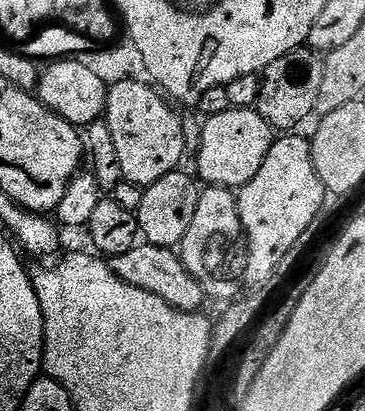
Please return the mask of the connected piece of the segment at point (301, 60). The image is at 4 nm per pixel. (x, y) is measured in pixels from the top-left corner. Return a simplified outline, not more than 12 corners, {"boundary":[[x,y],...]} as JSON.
{"boundary":[[304,45],[261,73],[259,116],[291,133],[316,114],[324,56]]}

